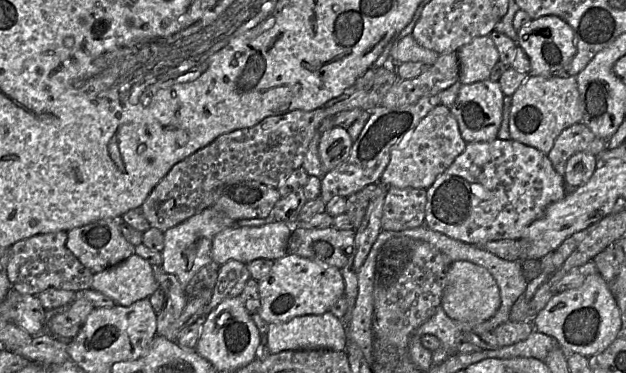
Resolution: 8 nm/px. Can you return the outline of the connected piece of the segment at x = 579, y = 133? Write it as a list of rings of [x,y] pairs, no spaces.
[[[578,122],[557,136],[547,157],[553,168],[563,176],[566,162],[573,154],[588,152],[598,156],[606,148],[606,140],[596,136],[584,123]]]

